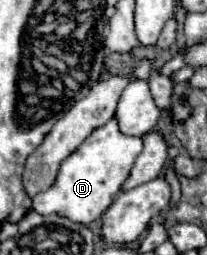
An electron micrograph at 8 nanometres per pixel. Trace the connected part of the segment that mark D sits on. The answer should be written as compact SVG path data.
M116 118L108 120L102 128L96 128L62 164L54 184L32 198L32 210L50 216L60 214L78 224L90 224L98 220L104 210L114 202L120 186L128 178L136 156L142 152L142 138L126 136L118 130Z

